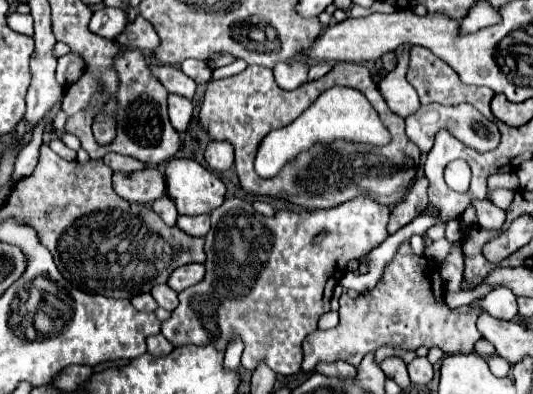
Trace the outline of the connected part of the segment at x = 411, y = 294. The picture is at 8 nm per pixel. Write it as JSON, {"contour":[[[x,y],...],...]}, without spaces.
{"contour":[[[403,243],[395,259],[385,267],[385,273],[373,291],[361,293],[357,299],[341,295],[339,303],[339,325],[329,331],[315,331],[303,341],[303,363],[301,371],[313,373],[315,365],[325,361],[333,363],[337,359],[357,367],[361,359],[387,345],[401,347],[405,351],[415,351],[417,347],[439,347],[447,355],[471,353],[475,341],[481,339],[475,321],[479,307],[469,313],[457,313],[449,309],[443,301],[445,293],[435,293],[435,275],[431,273],[431,261],[427,257],[417,257],[409,243]]]}

